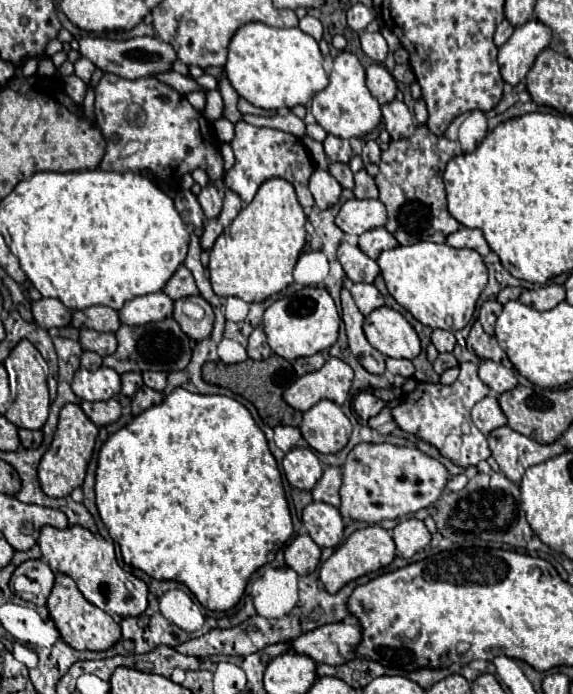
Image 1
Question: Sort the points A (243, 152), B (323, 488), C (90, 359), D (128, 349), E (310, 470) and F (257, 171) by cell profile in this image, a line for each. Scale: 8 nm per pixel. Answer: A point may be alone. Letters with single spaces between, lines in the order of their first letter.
A F
B
C
D
E

